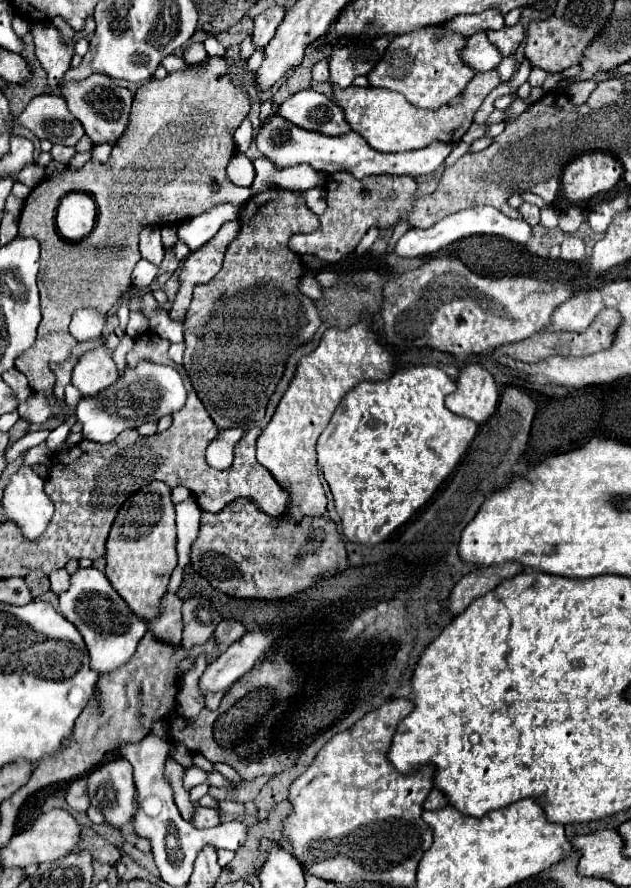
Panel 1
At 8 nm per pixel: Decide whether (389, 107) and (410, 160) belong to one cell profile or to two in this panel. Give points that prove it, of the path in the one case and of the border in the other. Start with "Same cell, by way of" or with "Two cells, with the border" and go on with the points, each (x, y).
Two cells, with the border (352, 130), (359, 133), (373, 149), (381, 153), (414, 151), (422, 149), (435, 141), (442, 141), (451, 145)

